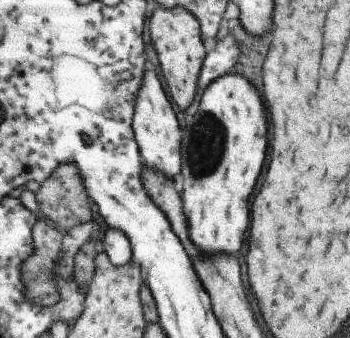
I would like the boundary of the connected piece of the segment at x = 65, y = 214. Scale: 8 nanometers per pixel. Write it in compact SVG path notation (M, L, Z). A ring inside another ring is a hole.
M58 166L35 194L39 215L50 219L65 235L78 224L91 221L93 206L82 187L76 166Z

